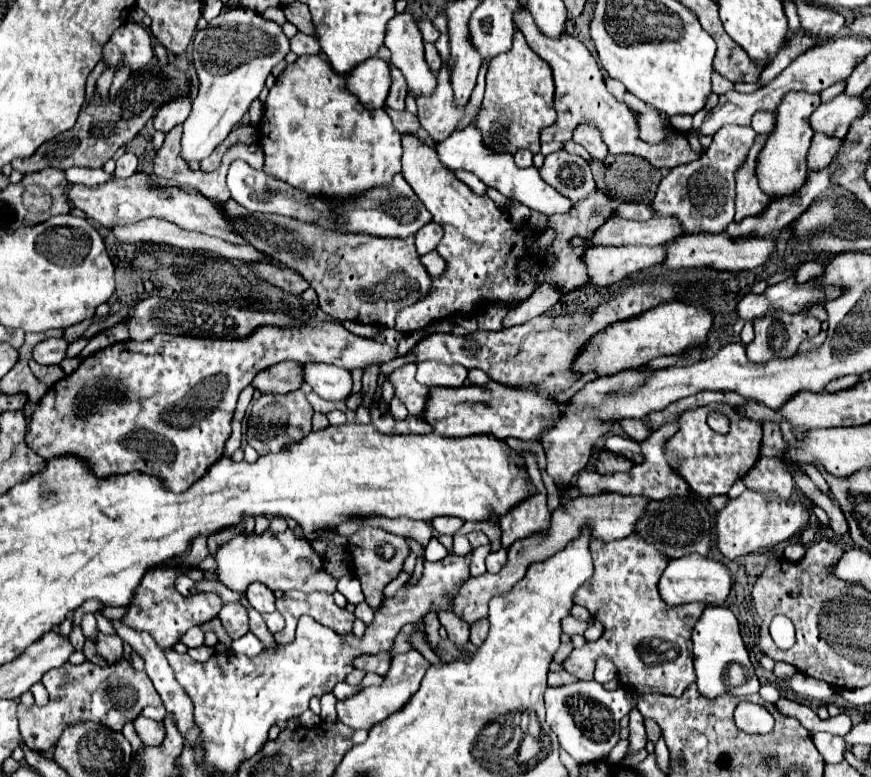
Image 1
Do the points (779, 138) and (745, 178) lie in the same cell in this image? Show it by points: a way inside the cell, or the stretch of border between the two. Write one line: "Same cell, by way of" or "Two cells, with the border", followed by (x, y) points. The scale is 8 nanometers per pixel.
Two cells, with the border (768, 134), (768, 138), (765, 140), (764, 146), (761, 148), (760, 154), (756, 159), (755, 174), (760, 189), (765, 194), (773, 196), (773, 198)

